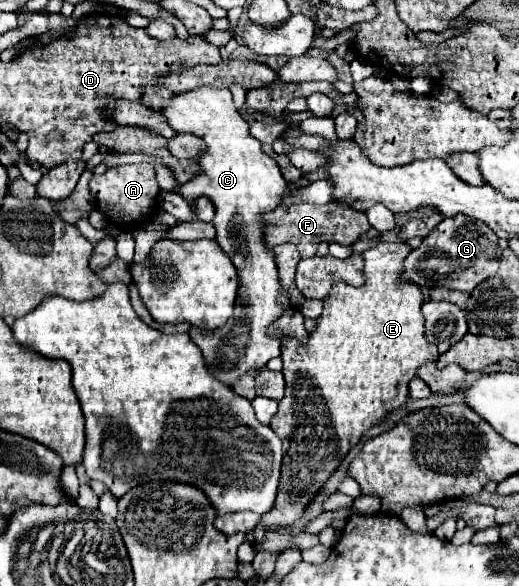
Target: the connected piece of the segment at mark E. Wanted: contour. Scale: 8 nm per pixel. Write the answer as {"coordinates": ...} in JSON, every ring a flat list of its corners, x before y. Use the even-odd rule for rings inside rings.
{"coordinates":[[378,243,364,251,364,285,352,287,346,283,334,283,330,297,324,301,324,313,318,317,316,331,310,333,306,345,298,345,292,339,282,339,282,361,286,395,278,405,278,413,272,417,270,427,282,439,284,459,278,495,270,513,262,515,260,531,276,531,294,525,304,509,322,491,324,483,338,469,344,455,360,441,364,431,382,419,404,407,408,401,408,383,416,377,418,367,434,363,438,349,432,347,424,337,422,317,422,291,414,283,400,283,400,267,412,249,406,243]]}

